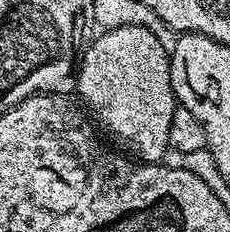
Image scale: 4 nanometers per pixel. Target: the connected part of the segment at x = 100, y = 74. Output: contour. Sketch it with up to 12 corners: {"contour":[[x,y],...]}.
{"contour":[[147,28],[103,31],[76,88],[139,161],[161,161],[176,107]]}

